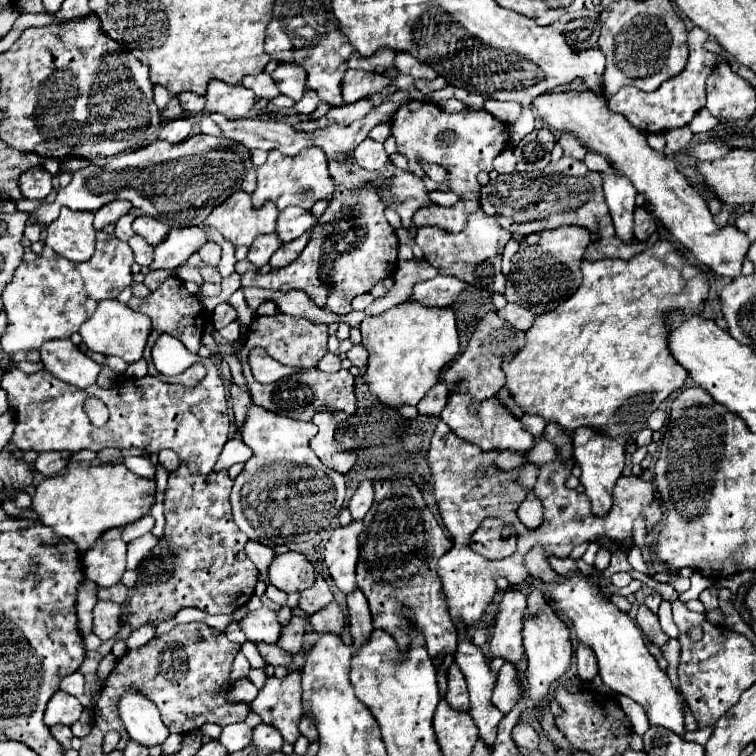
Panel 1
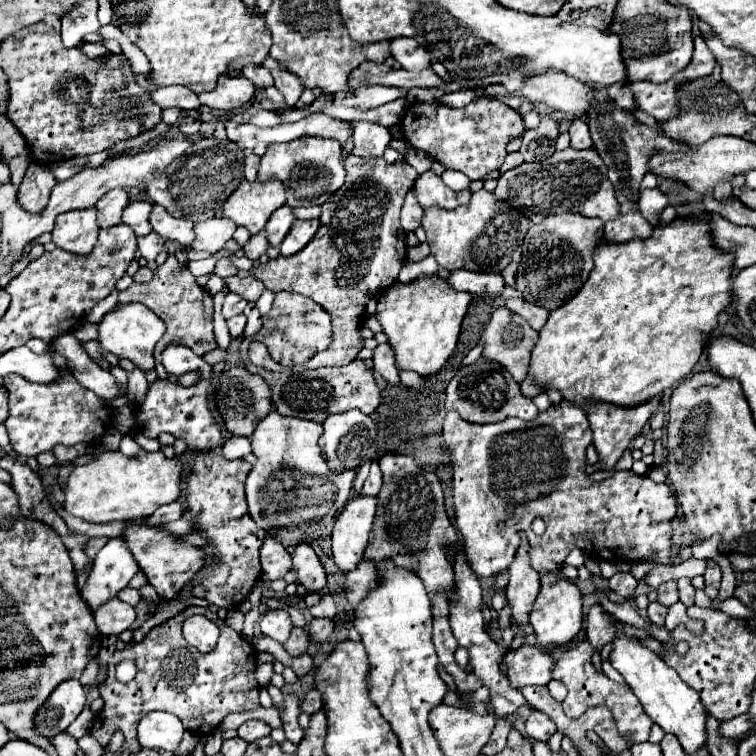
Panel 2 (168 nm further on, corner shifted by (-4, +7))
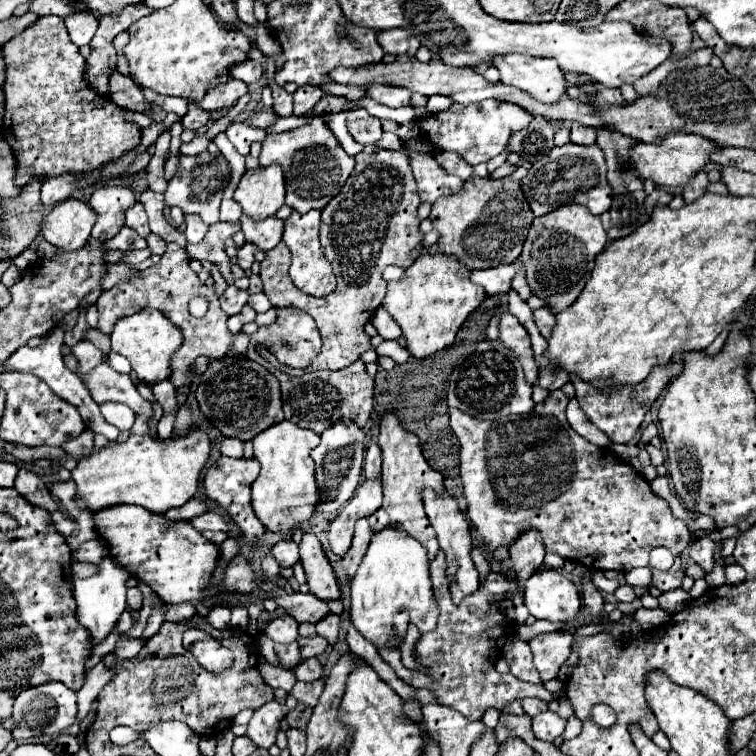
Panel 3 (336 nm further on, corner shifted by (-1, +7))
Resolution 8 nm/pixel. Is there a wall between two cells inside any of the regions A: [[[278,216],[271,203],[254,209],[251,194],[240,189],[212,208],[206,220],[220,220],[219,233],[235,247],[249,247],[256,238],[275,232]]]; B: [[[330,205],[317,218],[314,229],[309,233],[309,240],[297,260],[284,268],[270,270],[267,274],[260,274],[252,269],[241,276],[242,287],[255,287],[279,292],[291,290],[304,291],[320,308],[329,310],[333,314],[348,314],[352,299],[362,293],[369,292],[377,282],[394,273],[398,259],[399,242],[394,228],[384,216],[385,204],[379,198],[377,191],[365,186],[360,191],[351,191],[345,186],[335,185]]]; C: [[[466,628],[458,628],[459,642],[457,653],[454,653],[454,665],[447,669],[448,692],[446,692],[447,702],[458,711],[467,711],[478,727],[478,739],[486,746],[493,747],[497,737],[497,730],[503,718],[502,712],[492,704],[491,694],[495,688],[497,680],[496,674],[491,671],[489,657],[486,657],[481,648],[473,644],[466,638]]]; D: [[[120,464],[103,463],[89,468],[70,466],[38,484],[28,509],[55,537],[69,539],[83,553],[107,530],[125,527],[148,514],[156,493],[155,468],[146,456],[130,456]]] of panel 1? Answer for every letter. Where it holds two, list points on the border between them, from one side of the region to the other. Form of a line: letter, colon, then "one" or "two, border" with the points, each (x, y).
A: one
B: one
C: two, border (454, 665), (463, 675), (466, 682), (469, 699), (467, 710)
D: two, border (122, 463), (138, 476), (153, 481)

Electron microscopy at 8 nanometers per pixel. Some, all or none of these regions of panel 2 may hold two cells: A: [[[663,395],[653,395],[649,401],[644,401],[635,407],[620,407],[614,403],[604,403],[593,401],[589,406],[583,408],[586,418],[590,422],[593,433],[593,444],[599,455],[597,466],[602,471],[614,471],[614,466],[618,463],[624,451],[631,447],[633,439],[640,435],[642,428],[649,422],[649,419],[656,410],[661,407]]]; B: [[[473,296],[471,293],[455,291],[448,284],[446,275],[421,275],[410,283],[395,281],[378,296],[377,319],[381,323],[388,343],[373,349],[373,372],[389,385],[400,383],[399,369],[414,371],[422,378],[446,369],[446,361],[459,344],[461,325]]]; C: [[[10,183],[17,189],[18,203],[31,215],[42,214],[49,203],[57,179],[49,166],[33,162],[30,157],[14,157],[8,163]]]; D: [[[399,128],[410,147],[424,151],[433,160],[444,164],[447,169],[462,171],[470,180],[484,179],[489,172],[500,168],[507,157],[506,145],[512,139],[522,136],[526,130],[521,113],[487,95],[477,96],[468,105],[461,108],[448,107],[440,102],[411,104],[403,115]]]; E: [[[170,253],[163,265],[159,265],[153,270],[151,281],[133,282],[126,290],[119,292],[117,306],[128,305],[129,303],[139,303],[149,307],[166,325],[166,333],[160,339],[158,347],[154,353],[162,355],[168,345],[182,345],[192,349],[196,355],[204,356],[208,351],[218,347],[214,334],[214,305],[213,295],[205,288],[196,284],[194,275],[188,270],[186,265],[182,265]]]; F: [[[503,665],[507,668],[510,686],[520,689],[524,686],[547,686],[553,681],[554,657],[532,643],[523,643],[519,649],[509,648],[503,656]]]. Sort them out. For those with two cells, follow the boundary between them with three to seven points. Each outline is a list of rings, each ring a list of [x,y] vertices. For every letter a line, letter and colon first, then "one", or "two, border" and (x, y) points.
A: one
B: two, border (388, 343), (393, 351), (395, 364), (399, 368)
C: two, border (32, 161), (25, 170), (23, 179), (17, 189)
D: one
E: one
F: one

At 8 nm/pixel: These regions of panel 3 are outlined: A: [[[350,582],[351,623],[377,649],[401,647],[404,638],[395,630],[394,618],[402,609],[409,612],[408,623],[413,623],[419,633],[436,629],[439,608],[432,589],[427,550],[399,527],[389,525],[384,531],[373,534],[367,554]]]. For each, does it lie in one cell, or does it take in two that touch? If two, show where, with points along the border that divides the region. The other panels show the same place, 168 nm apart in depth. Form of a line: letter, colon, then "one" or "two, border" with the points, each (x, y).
A: one

